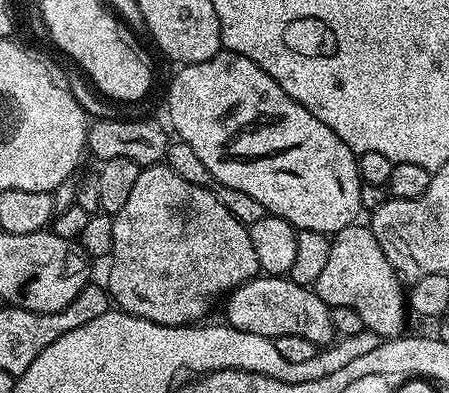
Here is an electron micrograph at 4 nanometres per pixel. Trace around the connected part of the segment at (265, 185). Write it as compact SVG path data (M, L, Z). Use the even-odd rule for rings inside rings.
M222 49L215 57L198 63L186 63L178 71L181 72L174 77L173 84L169 87L169 119L173 122L172 130L175 135L175 130L177 130L176 138L180 142L191 145L191 149L195 149L199 161L203 161L203 165L207 165L207 169L211 169L211 173L215 173L215 177L219 177L219 181L223 181L223 185L231 185L231 189L239 189L239 193L247 193L250 197L255 197L255 201L259 201L259 205L263 205L265 212L283 217L283 221L287 221L298 231L314 231L332 236L352 223L358 222L357 214L361 215L363 210L360 205L362 182L361 174L357 171L357 155L338 135L331 133L331 129L327 125L323 125L323 121L319 121L319 117L307 113L307 109L303 109L303 105L299 105L299 101L287 97L287 93L283 93L283 89L279 89L276 81L267 73L263 73L263 69L259 69L259 65L255 65L255 61L247 61L247 57L243 57L239 53Z

